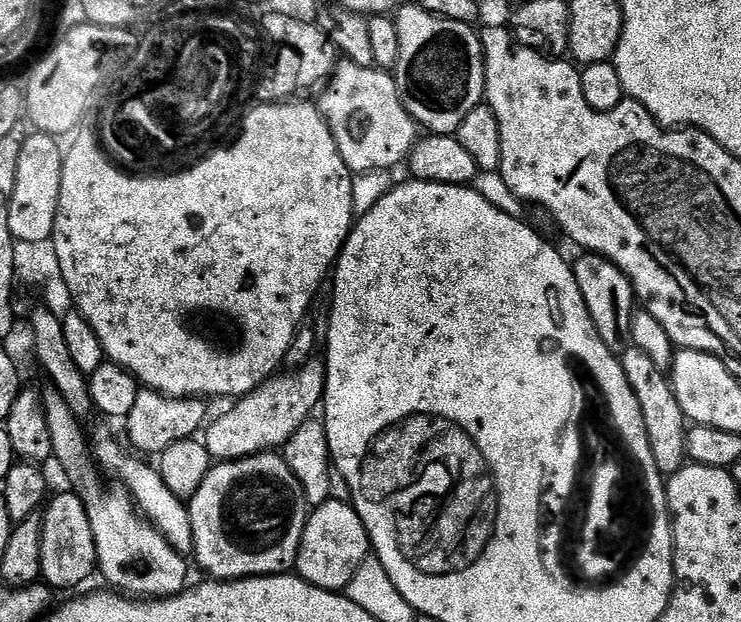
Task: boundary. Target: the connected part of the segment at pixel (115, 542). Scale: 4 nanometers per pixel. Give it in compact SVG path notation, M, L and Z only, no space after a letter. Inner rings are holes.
M48 390L43 393L44 405L48 414L48 425L52 442L52 455L55 463L60 463L64 476L69 480L71 491L76 493L82 503L86 506L86 518L90 518L90 530L94 534L94 546L96 547L96 563L99 575L104 575L113 584L115 591L120 594L127 594L132 598L169 598L179 596L181 592L189 587L188 564L183 555L177 552L162 533L153 526L152 521L145 518L138 511L132 493L123 486L116 488L104 488L100 481L101 469L94 459L93 449L90 447L90 440L84 437L84 428L79 424L77 413L73 412L70 405L60 397L55 390Z

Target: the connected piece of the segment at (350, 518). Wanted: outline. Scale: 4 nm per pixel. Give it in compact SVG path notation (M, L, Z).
M331 499L315 505L309 511L296 555L295 571L314 586L324 588L327 592L340 592L347 589L350 578L358 574L358 566L362 566L369 556L370 541L362 518L351 503Z

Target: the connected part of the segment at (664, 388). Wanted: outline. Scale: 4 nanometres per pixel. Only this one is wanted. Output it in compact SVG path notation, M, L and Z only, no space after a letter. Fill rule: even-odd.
M631 347L622 356L624 373L638 398L638 406L642 406L642 418L646 422L646 434L650 438L650 451L654 454L654 466L658 466L661 476L673 476L682 470L688 460L688 434L686 417L678 402L672 381L665 369L654 366L654 358L646 358L646 354Z

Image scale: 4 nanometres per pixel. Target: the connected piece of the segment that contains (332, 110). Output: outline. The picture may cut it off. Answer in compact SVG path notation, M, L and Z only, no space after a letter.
M344 60L335 67L326 87L328 89L321 94L320 100L318 99L320 114L328 124L330 134L338 146L338 154L342 154L351 172L359 174L392 170L395 164L400 164L403 160L405 163L411 157L412 149L418 143L418 125L402 102L395 75L375 66L367 68Z

